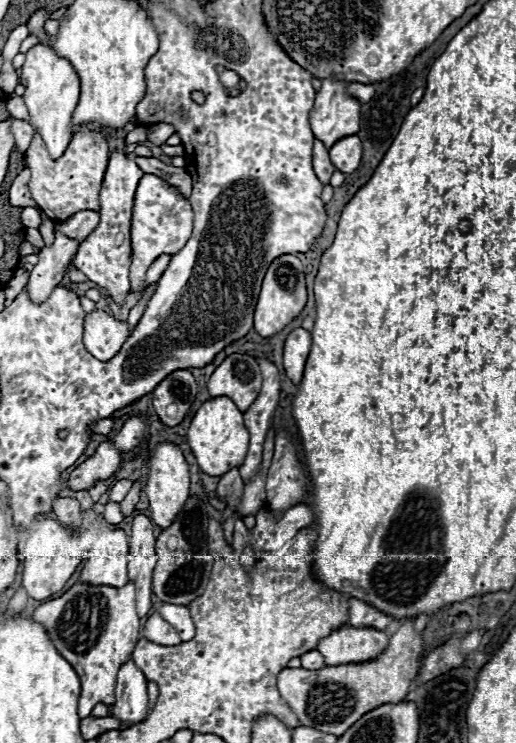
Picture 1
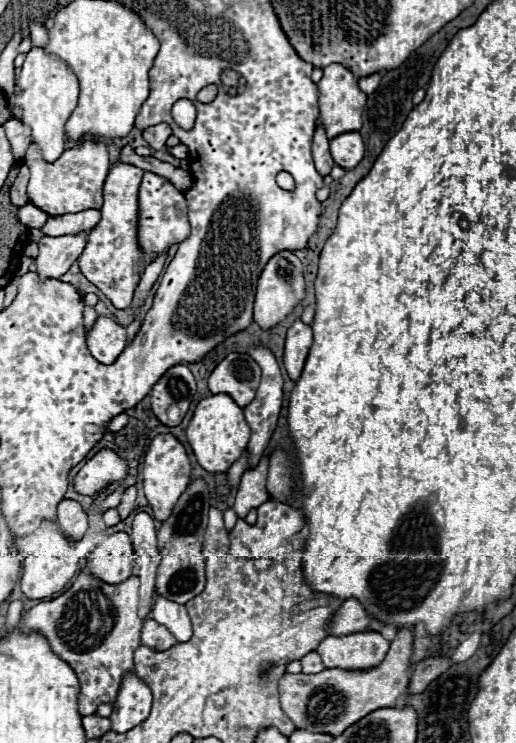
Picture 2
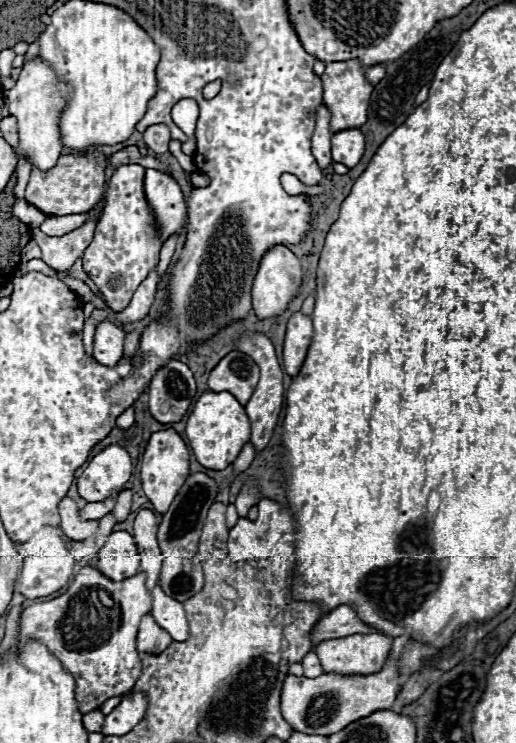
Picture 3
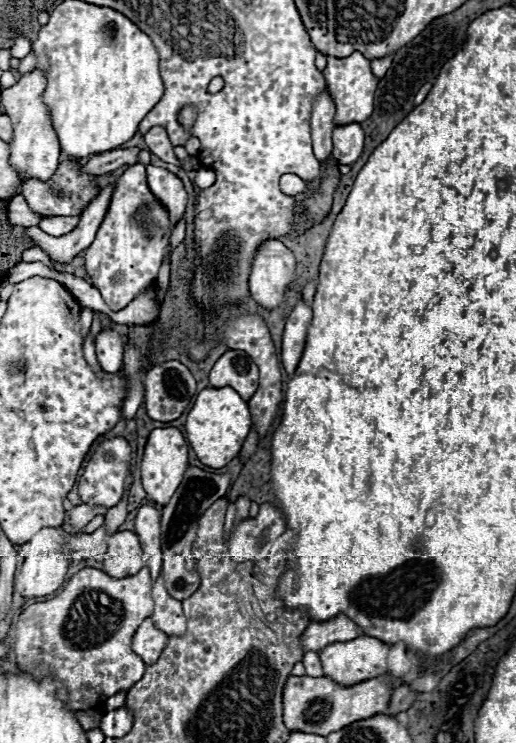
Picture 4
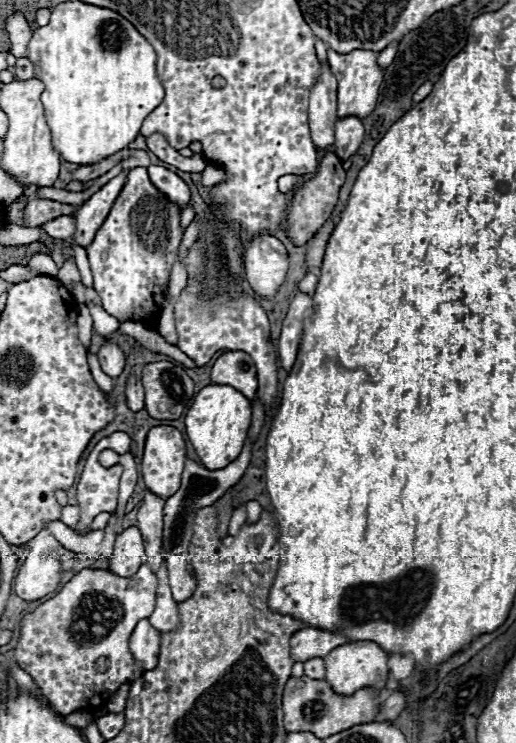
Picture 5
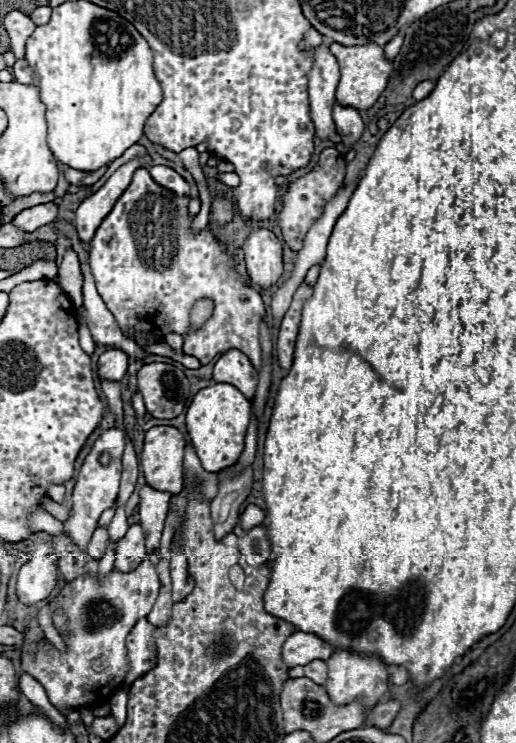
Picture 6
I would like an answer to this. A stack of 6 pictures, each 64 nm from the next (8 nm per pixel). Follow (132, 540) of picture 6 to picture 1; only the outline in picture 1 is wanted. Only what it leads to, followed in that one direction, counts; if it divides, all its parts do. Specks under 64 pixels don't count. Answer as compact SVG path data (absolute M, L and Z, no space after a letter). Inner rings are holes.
M124 530L102 532L84 560L80 580L116 588L124 586L128 582L128 554L128 536Z

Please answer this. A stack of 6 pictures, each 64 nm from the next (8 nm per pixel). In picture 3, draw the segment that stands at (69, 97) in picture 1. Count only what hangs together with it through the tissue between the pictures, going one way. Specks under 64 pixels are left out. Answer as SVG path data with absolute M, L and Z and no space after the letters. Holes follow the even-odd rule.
M40 58L30 60L22 68L22 74L16 80L16 86L4 92L4 104L10 116L16 118L16 126L18 126L18 154L20 158L24 158L26 162L30 162L34 168L42 172L48 172L50 168L54 168L62 154L58 120L60 120L60 110L68 100L68 96L70 96L70 86L62 84L54 76L50 66Z

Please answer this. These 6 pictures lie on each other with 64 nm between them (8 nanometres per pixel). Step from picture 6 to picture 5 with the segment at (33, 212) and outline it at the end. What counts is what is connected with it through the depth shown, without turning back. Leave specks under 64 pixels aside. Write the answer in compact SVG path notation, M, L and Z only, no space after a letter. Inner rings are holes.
M30 200L28 206L24 208L24 224L28 228L38 228L48 220L54 220L58 216L68 216L74 214L78 210L78 206L70 206L70 204L60 204L54 200Z

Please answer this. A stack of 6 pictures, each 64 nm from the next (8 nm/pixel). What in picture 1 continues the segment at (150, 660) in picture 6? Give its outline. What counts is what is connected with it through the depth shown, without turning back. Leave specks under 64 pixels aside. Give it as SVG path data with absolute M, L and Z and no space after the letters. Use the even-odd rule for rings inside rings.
M152 614L148 618L148 622L144 624L144 638L158 644L158 646L176 646L176 644L180 644L178 634L174 632L174 628L170 628L170 624L166 624L158 614Z

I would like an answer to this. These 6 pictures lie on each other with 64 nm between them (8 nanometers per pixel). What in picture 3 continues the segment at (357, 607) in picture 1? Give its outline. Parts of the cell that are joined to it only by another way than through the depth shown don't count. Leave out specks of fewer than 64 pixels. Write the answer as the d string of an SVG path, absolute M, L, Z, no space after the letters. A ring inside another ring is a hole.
M338 606L334 612L322 616L316 626L310 632L310 640L314 646L318 646L324 640L334 638L346 638L354 634L372 634L374 628L362 624L358 616L354 616L354 610L350 606Z

